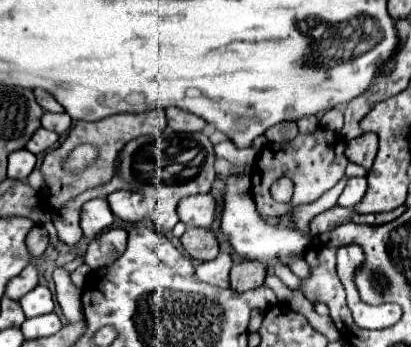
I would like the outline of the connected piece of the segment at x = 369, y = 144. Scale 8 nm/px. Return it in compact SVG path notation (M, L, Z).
M372 132L362 134L360 138L346 144L346 156L350 162L364 166L366 170L372 166L378 152L378 136Z

